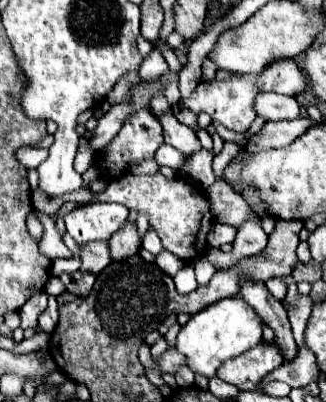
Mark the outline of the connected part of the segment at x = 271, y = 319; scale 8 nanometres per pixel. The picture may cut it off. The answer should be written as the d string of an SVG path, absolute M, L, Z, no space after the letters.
M246 281L240 289L240 297L246 299L254 311L262 317L262 321L274 331L274 343L282 349L284 363L292 363L298 357L298 347L292 337L288 313L280 301L276 301L264 283Z

